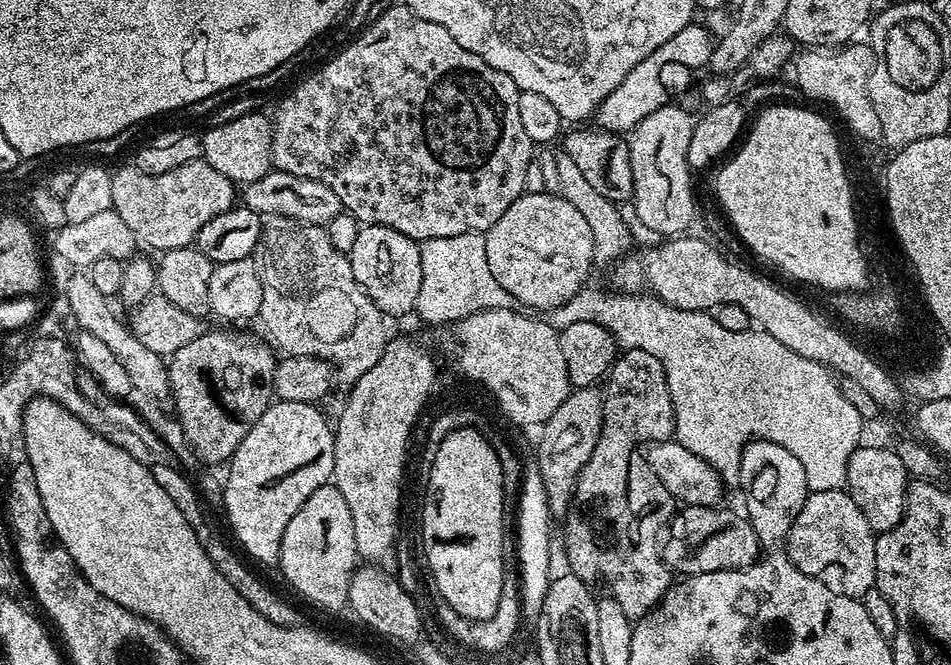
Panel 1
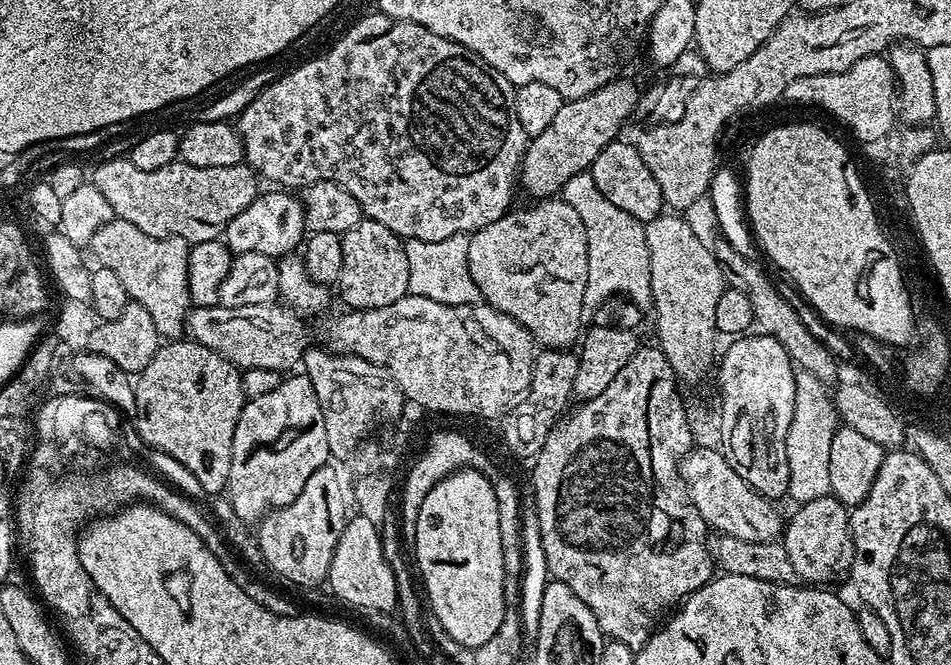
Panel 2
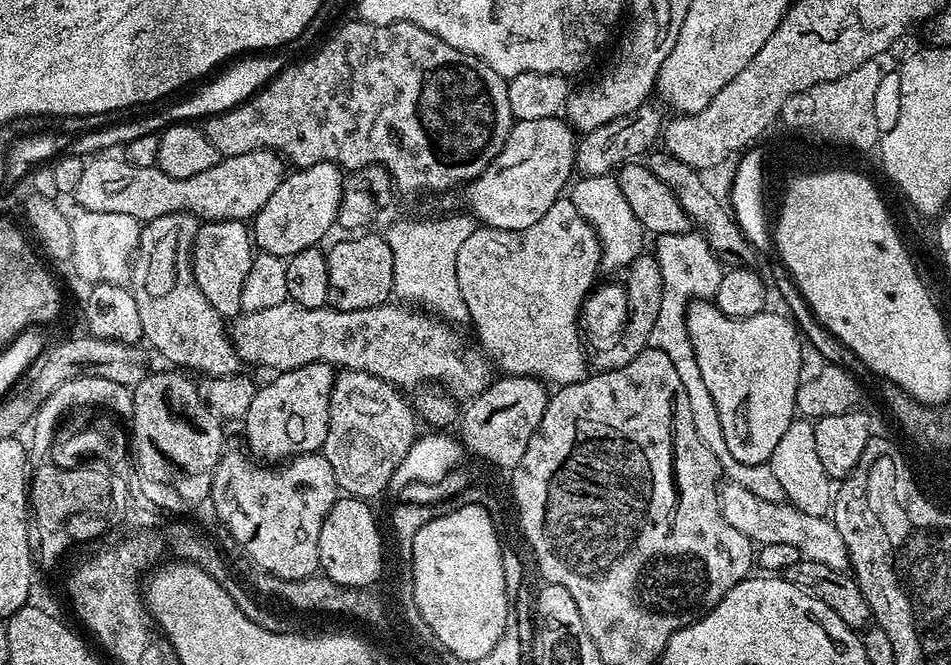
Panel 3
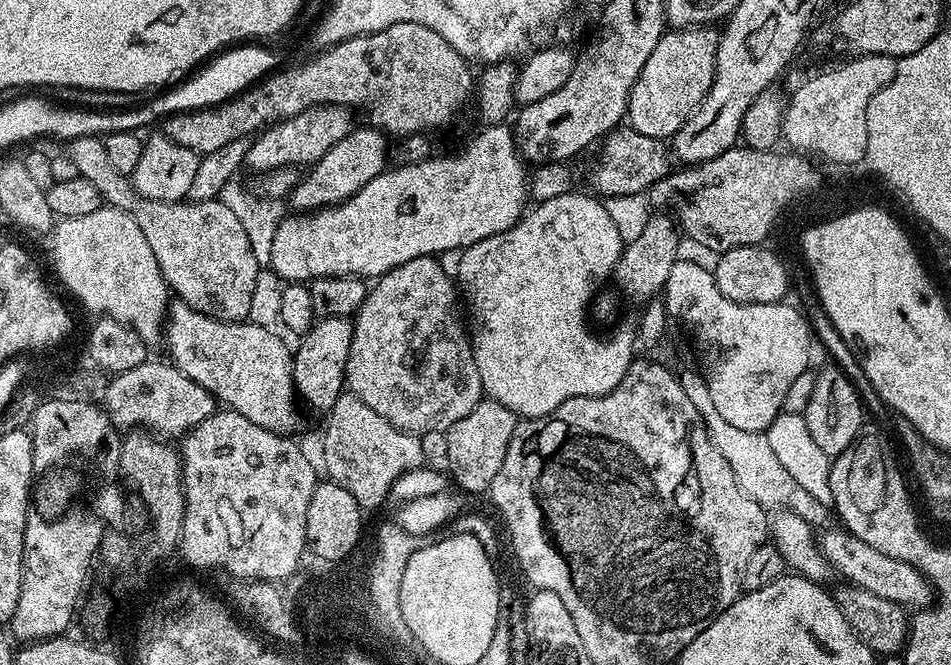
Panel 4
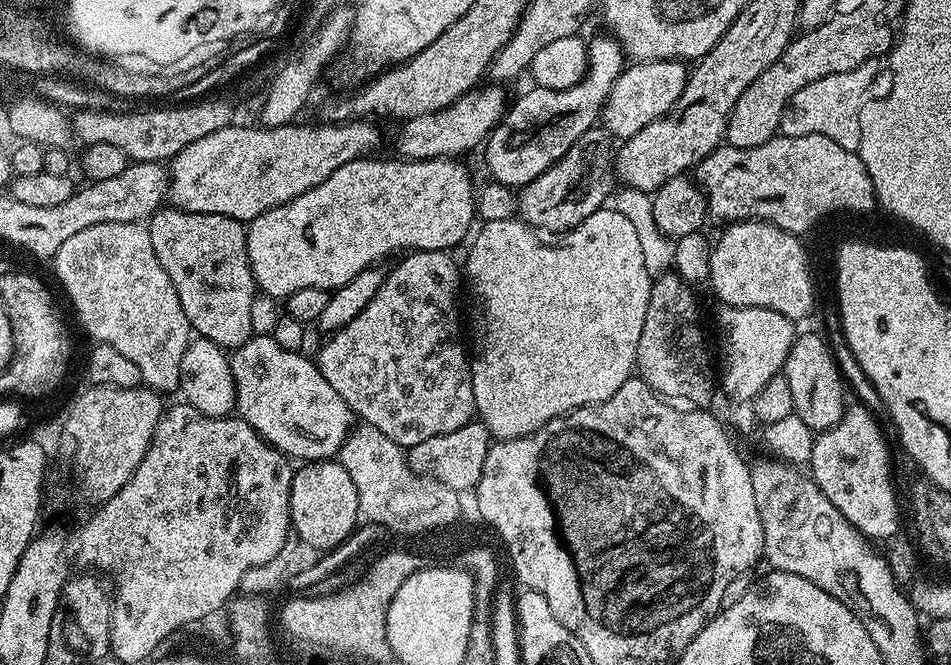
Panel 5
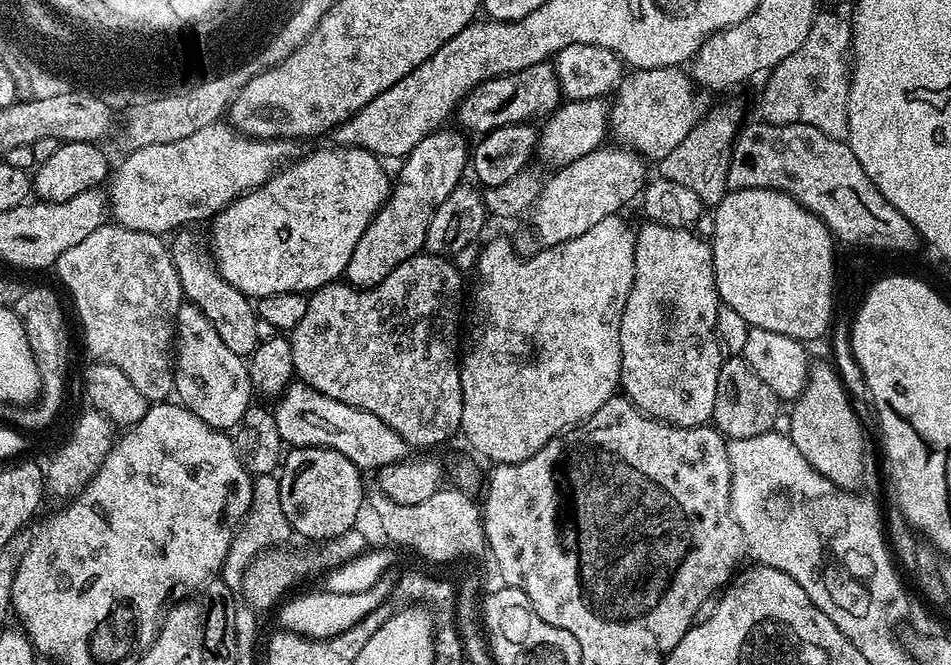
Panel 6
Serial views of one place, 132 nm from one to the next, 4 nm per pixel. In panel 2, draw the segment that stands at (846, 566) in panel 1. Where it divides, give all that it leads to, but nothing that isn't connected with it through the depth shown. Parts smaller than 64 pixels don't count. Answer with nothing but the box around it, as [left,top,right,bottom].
[782,494,852,586]

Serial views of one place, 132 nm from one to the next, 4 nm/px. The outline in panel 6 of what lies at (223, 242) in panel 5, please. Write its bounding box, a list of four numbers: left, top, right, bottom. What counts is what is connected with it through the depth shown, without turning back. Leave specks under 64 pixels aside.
[170,230,260,358]

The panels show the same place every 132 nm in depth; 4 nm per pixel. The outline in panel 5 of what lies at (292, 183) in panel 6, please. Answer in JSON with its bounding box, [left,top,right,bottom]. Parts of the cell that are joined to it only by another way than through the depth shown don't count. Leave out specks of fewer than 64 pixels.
[247,158,478,298]

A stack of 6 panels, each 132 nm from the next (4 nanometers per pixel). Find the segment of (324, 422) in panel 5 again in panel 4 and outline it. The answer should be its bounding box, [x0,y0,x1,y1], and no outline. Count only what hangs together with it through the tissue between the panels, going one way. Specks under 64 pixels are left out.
[163,302,300,436]

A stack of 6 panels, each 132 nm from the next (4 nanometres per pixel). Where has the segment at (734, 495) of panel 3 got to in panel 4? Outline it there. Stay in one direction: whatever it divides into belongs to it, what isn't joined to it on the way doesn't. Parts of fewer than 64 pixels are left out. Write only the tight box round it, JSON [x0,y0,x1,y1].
[821,528,934,610]

